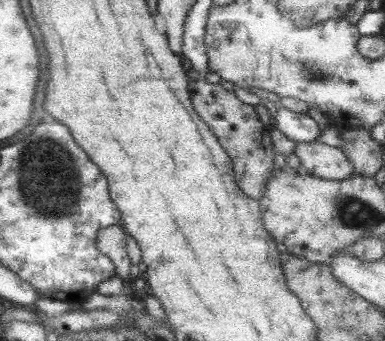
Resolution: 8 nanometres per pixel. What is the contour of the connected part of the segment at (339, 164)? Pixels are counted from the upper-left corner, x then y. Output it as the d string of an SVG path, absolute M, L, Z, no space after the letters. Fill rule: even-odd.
M319 142L296 143L293 153L299 163L317 178L336 181L357 175L351 158L338 146Z

